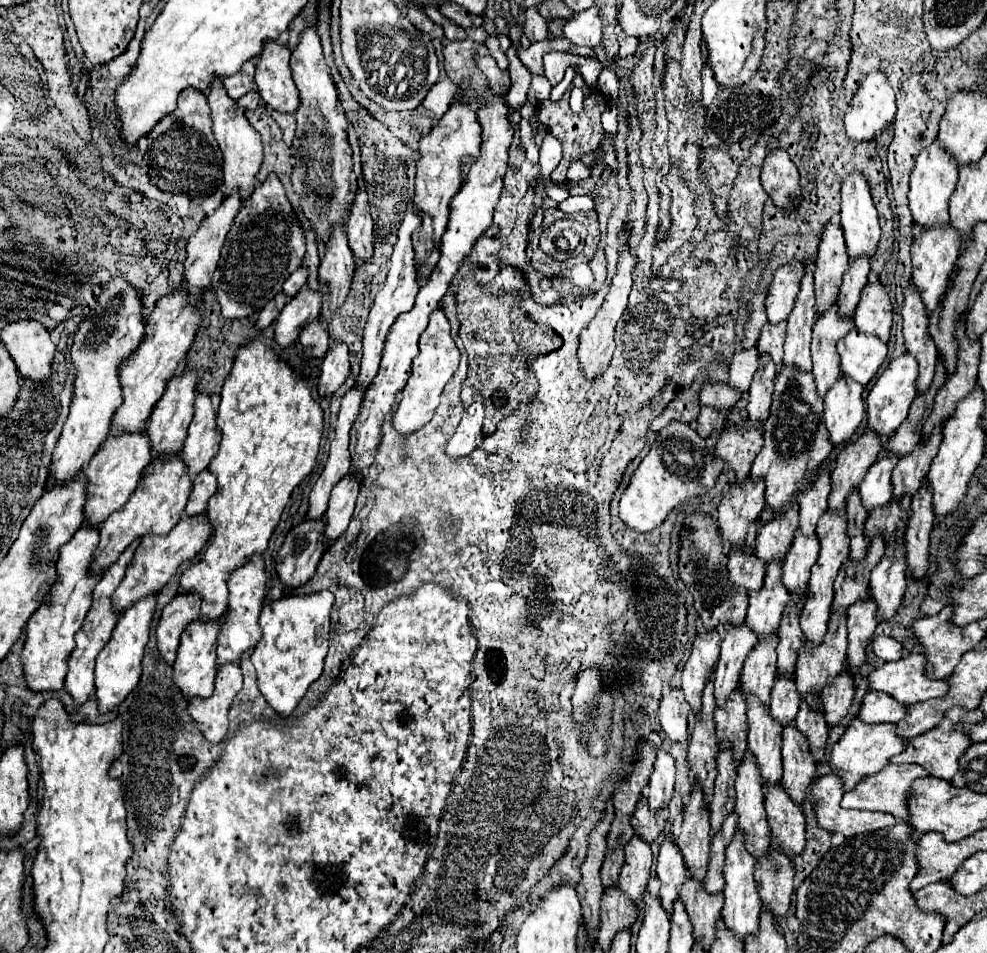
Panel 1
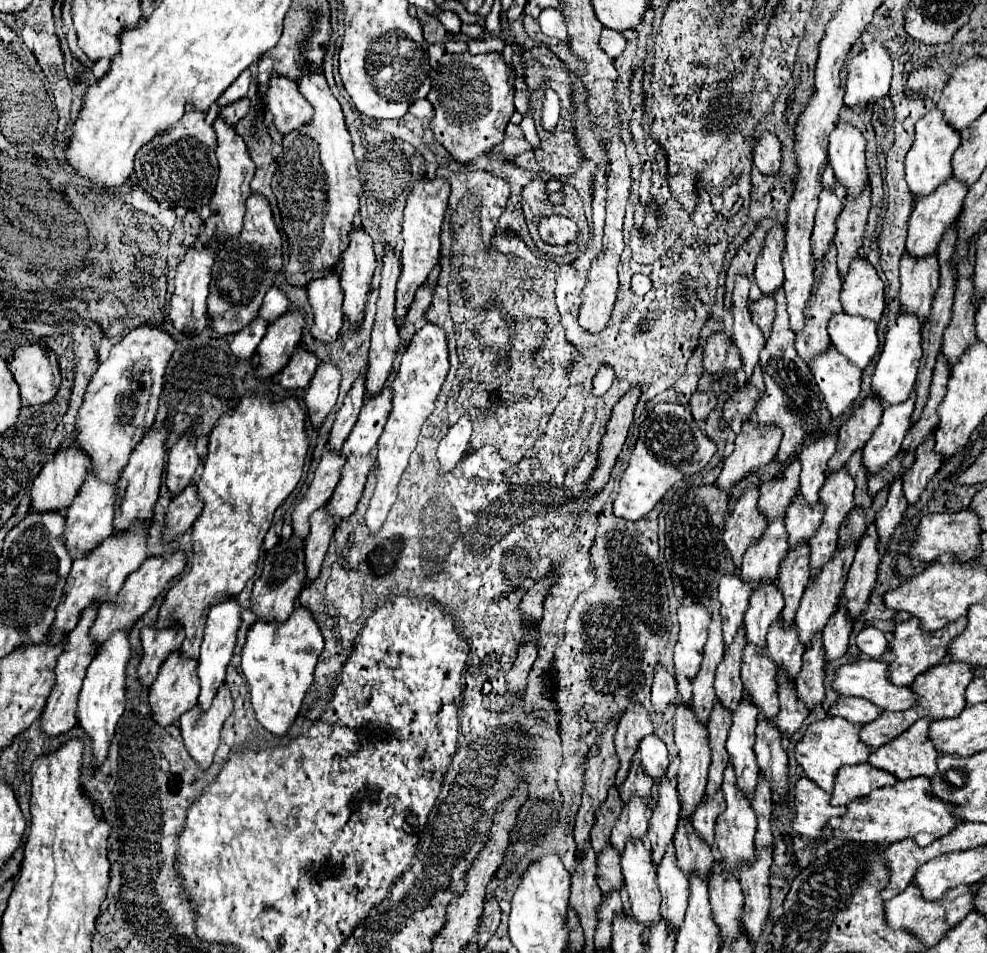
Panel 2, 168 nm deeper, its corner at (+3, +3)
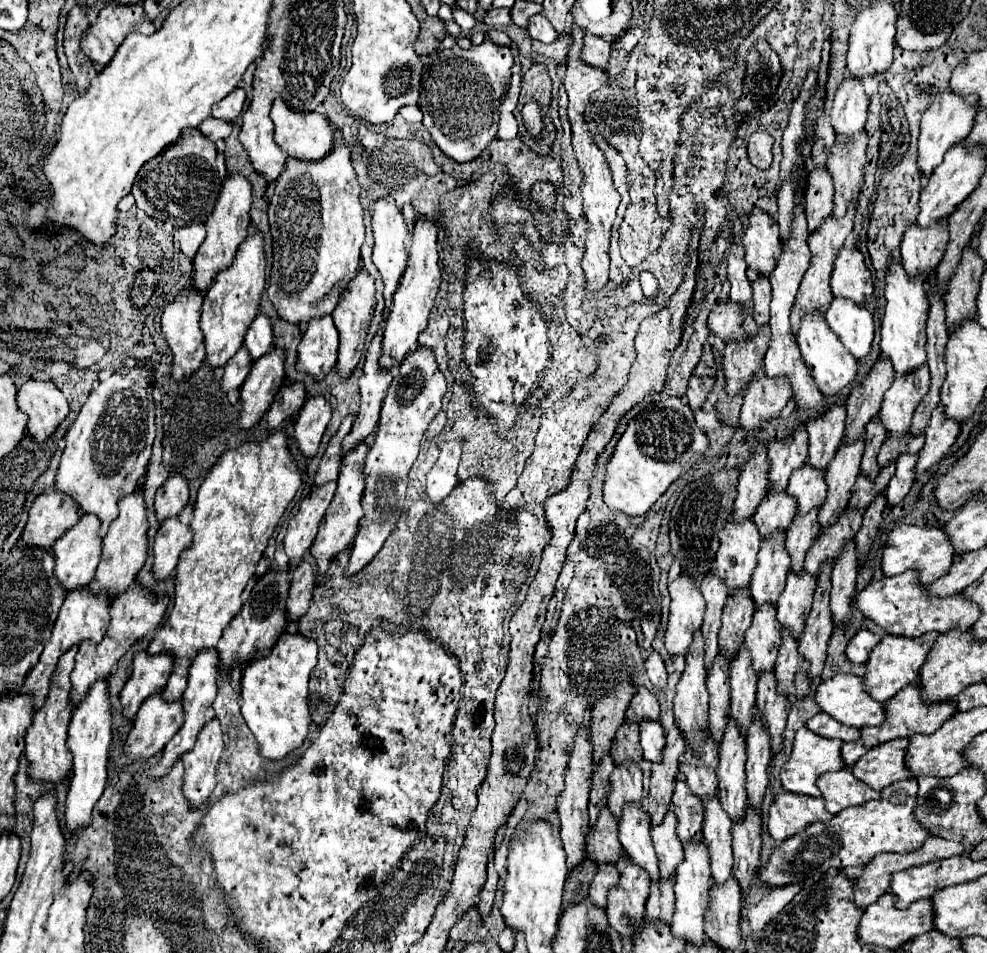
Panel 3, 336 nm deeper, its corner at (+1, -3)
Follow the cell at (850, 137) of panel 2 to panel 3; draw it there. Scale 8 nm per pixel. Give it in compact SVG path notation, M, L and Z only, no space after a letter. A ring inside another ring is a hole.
M847 76L837 88L837 94L829 110L831 126L843 142L863 132L863 126L867 120L867 106L869 106L869 100L863 92L863 84L857 78Z

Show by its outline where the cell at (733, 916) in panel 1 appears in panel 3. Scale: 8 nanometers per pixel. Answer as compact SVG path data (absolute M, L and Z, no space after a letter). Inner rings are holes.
M729 720L725 736L719 748L719 800L723 810L733 822L743 820L747 812L747 790L745 790L745 740L739 728Z

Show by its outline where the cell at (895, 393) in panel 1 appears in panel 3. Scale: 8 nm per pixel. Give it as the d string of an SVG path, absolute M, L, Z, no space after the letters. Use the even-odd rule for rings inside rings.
M899 260L891 264L891 272L885 280L885 316L881 322L881 352L883 358L893 364L895 376L907 376L909 372L915 372L919 366L925 364L925 322L929 314L929 302L925 296L925 284L915 278L911 280L907 272L903 272L903 266Z

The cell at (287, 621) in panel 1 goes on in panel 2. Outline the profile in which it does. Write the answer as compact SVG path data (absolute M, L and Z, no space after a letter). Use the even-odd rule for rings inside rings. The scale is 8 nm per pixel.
M297 608L285 622L255 622L241 650L241 672L249 686L255 720L273 736L285 736L293 726L305 692L313 682L313 670L323 652L323 636L311 612Z

